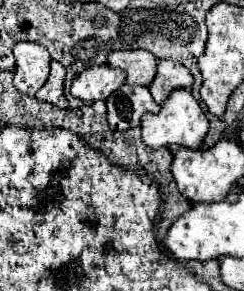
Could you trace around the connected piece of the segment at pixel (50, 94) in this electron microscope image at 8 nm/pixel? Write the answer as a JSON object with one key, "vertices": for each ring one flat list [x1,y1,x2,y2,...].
{"vertices":[[51,61,51,73,47,83,37,91,37,99,39,101,47,101,59,109,67,109,67,99,63,93,63,81,65,81,65,67,57,61]]}

